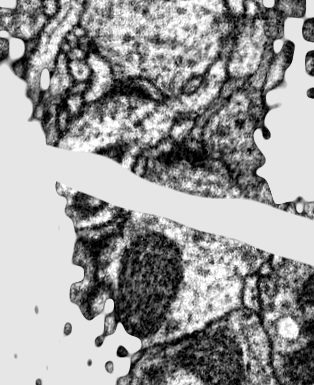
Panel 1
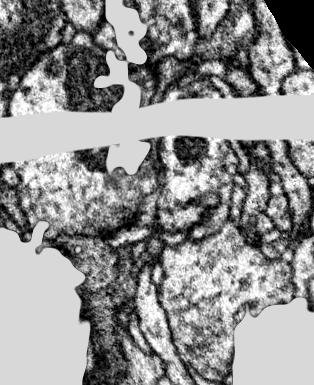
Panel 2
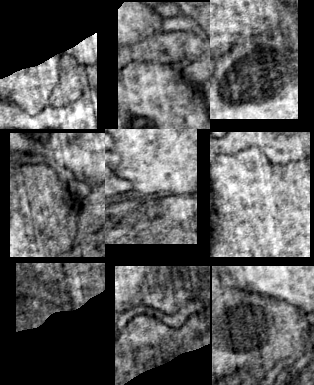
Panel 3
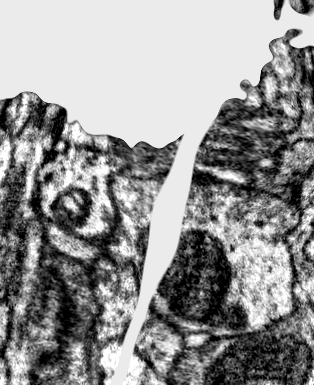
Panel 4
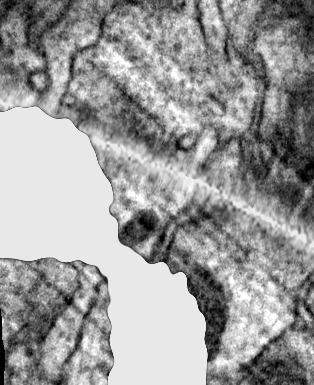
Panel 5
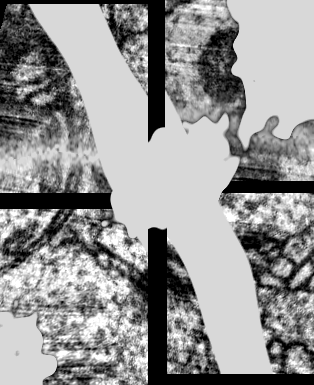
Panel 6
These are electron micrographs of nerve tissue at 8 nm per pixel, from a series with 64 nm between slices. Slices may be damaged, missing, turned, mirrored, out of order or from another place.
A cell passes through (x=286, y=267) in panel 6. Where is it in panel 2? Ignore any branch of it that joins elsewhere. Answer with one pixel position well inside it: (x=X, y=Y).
(x=264, y=224)

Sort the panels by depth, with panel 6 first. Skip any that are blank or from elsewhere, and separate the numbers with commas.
6, 3, 5, 1, 2, 4

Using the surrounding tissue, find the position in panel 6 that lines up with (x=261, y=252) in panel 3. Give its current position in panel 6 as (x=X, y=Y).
(x=95, y=312)

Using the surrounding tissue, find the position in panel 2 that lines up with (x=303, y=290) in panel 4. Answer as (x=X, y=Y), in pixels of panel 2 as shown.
(x=2, y=170)

